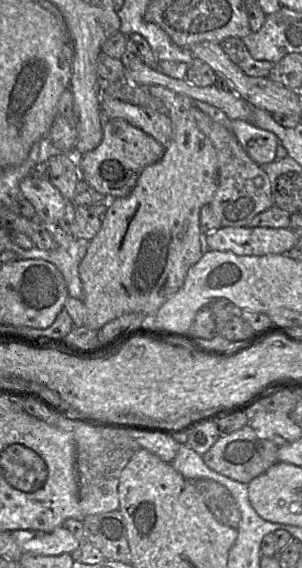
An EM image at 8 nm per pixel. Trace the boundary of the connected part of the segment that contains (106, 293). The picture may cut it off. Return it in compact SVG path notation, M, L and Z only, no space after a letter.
M151 85L146 89L165 105L172 122L172 139L165 147L164 156L143 169L128 196L109 199L101 228L87 243L86 254L79 264L79 276L83 285L85 325L94 330L125 313L154 316L163 303L182 287L190 267L209 250L205 234L200 230L200 210L210 204L218 188L216 150L196 124L192 115L193 100L161 85Z

